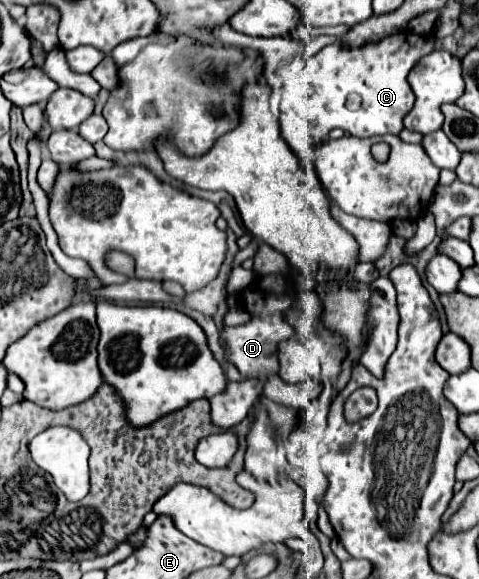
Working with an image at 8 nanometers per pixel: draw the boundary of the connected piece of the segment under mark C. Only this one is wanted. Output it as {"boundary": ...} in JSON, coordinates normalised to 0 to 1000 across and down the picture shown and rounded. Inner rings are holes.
{"boundary":[[[841,52],[825,62],[762,76],[754,83],[712,83],[704,76],[678,79],[637,111],[624,142],[591,145],[587,169],[587,228],[603,225],[678,225],[678,228],[603,228],[603,256],[624,273],[628,287],[653,294],[653,256],[670,249],[687,225],[712,221],[745,238],[775,238],[791,231],[833,231],[841,225],[841,200],[866,176],[858,149],[850,142],[854,121],[866,104],[904,90],[904,66],[891,69],[858,52]]]}

